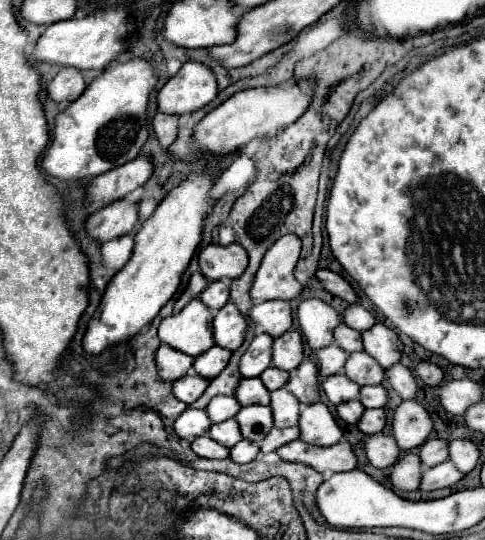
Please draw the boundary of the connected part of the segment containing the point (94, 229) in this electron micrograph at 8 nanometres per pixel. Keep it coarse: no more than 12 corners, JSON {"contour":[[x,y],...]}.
{"contour":[[117,200],[85,222],[87,236],[105,244],[129,234],[135,202]]}

